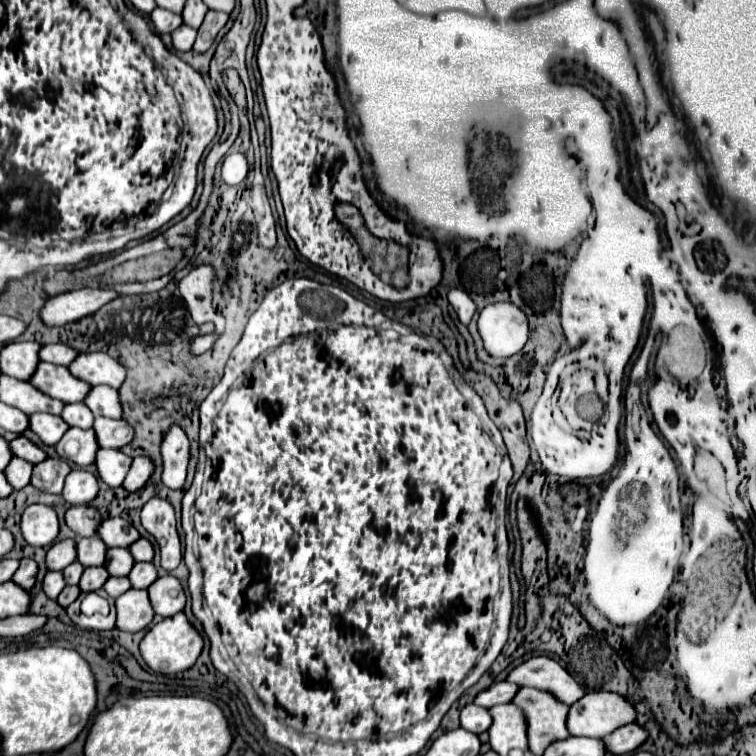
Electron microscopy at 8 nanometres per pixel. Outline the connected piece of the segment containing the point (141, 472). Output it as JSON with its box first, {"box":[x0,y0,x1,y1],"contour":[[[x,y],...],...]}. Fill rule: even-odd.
{"box":[122,458,154,492],"contour":[[[136,458],[130,466],[124,482],[122,482],[122,488],[128,490],[128,492],[140,490],[146,484],[146,480],[150,478],[152,470],[154,470],[154,464],[152,464],[150,458]]]}

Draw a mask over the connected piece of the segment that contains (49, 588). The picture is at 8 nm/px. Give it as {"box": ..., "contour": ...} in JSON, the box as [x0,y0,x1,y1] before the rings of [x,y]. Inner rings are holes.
{"box":[42,572,64,598],"contour":[[[46,572],[44,576],[44,584],[42,584],[42,590],[48,598],[56,598],[56,594],[60,594],[60,590],[64,588],[64,578],[60,572]]]}

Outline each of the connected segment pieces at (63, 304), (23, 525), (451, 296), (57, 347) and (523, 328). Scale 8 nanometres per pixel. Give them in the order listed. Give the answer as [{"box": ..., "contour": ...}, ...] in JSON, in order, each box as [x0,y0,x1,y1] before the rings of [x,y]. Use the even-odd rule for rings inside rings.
[{"box":[38,288,118,328],"contour":[[[92,288],[58,294],[44,302],[38,316],[40,316],[42,324],[48,328],[64,326],[68,322],[80,320],[82,316],[96,312],[100,306],[108,304],[116,296],[118,294],[114,290],[92,290]]]},{"box":[20,504,58,546],"contour":[[[32,504],[20,518],[20,530],[30,546],[48,546],[58,536],[58,518],[54,508]]]},{"box":[448,288,476,324],"contour":[[[452,288],[452,290],[448,292],[448,302],[450,302],[450,306],[454,308],[458,320],[460,320],[462,324],[468,324],[470,318],[474,316],[474,312],[476,312],[476,306],[474,306],[474,302],[470,300],[470,296],[468,296],[466,292],[458,290],[458,288]]]},{"box":[38,344,78,366],"contour":[[[46,344],[38,352],[40,362],[50,362],[50,364],[58,364],[58,366],[68,366],[68,362],[72,362],[72,358],[76,358],[76,356],[78,356],[78,352],[68,348],[66,344]]]},{"box":[478,302,528,358],"contour":[[[510,302],[488,304],[478,316],[478,334],[490,356],[510,358],[528,340],[528,320]]]}]

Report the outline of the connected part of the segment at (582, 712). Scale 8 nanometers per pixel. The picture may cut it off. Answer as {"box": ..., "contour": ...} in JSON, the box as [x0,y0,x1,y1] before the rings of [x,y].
{"box":[566,692,636,738],"contour":[[[590,692],[568,710],[566,728],[572,736],[604,738],[612,730],[636,720],[634,706],[612,692]]]}

